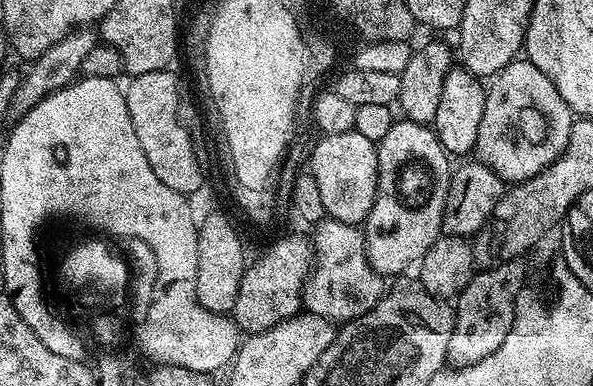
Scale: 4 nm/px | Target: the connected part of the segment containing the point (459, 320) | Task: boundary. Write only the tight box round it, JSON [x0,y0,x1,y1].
[446,258,528,368]

